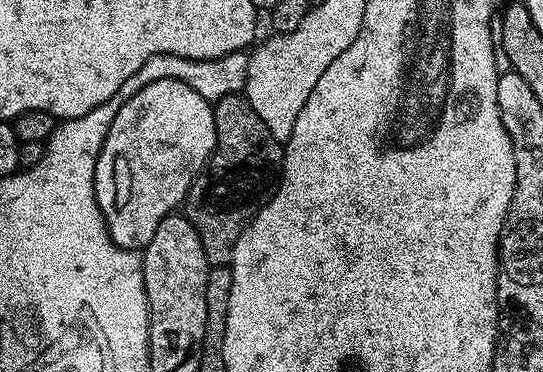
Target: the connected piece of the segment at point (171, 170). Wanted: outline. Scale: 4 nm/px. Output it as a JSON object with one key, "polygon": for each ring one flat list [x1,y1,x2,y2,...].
{"polygon":[[160,79,159,81,151,81,151,85,147,85,143,89,139,89,139,93,135,93,126,103,121,106,119,113,115,117,115,121,111,121,111,129,107,133,107,137,103,143,103,149,97,158,95,165,95,191,97,204,99,205,105,224,109,230,109,235,113,242,119,247,126,249,143,249,151,241,151,237,155,237,155,229,159,229,159,221,163,221,163,217,174,214,178,210,177,207,181,202,186,202,185,194,189,191,189,186,193,183,197,171,204,172,207,164,213,158,213,151,217,147,217,126,215,125,215,117,213,116,214,104,210,100,204,99,195,89,191,89,191,85,187,85,178,79]]}

